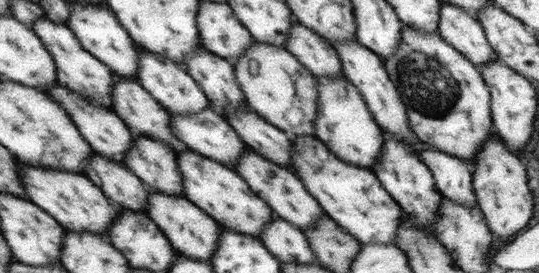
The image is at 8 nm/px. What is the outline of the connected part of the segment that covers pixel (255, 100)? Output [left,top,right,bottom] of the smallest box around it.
[232,41,317,138]

